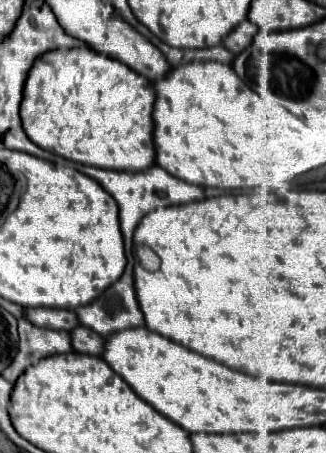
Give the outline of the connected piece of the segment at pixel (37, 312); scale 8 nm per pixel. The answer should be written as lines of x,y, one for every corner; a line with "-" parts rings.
42,307
26,309
26,319
36,327
58,329
58,331
72,331
74,327
80,325
78,315
66,309
42,309

